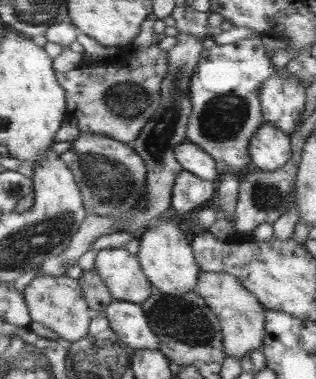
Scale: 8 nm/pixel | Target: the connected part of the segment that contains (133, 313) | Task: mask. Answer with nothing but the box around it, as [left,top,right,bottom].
[107,301,162,350]

